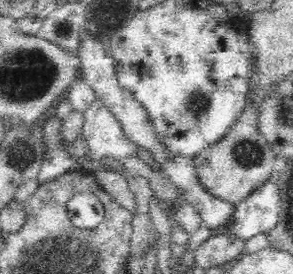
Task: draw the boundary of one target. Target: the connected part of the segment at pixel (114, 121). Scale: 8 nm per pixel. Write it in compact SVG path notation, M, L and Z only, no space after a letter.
M95 98L84 113L82 134L92 159L143 159L142 147L128 138L120 121L101 99Z

